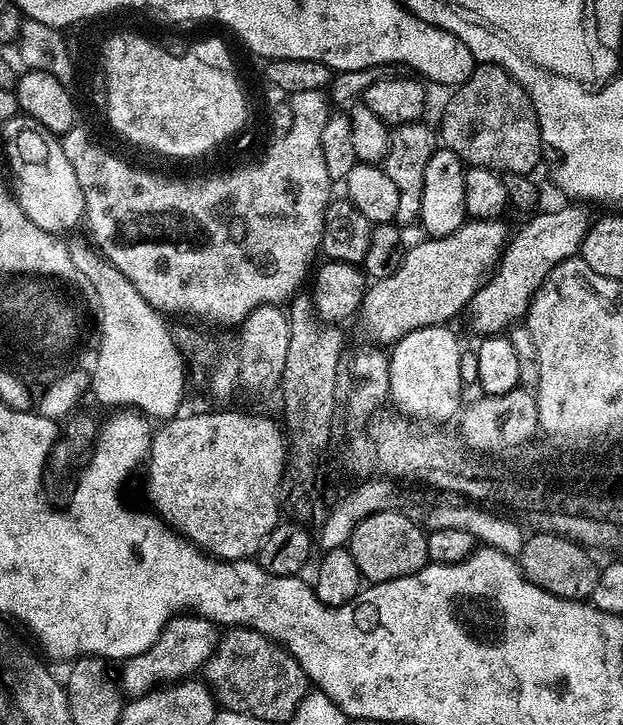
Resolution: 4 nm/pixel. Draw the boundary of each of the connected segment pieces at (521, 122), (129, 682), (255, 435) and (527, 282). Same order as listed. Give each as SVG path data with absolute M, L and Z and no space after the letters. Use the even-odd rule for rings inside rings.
M482 64L473 67L470 78L453 91L449 105L439 118L438 136L443 147L458 154L468 166L490 168L493 172L501 174L513 172L527 176L535 173L535 168L540 164L542 141L532 100L529 98L528 92L522 90L520 83L506 69L499 68L496 64Z
M195 614L172 617L147 650L123 661L122 672L118 675L121 693L129 699L136 699L153 691L157 685L175 683L197 673L216 647L217 639L217 627L211 621Z
M196 412L193 416L177 414L165 420L152 433L152 447L148 450L146 469L148 468L148 496L152 499L151 507L161 520L175 528L181 536L187 536L197 548L222 560L238 560L241 557L252 558L260 551L260 544L282 520L282 485L286 471L286 436L280 433L281 425L271 420L268 414L245 412Z
M568 207L572 208L556 208L553 212L537 211L531 217L533 220L525 228L520 228L517 232L515 229L514 235L505 243L494 271L472 295L472 301L466 309L466 316L472 319L473 330L481 332L481 337L503 333L517 322L523 321L532 297L536 295L550 270L579 253L580 244L588 232L590 216L580 209L583 207Z

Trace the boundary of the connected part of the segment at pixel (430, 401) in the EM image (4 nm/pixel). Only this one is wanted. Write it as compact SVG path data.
M435 324L434 326L430 326L429 328L419 328L418 330L414 330L410 334L406 334L402 339L396 341L395 344L391 345L390 348L390 355L388 356L388 366L386 369L386 375L388 375L388 388L386 384L386 392L387 395L390 397L391 403L392 400L396 403L395 410L401 417L407 418L409 421L416 422L416 420L429 420L429 425L432 426L440 426L443 420L448 420L457 415L461 411L462 408L462 399L460 400L460 391L462 391L462 385L460 383L460 375L458 374L458 358L460 357L462 351L462 345L456 341L456 336L454 333L451 332L451 327L448 326L441 326Z

